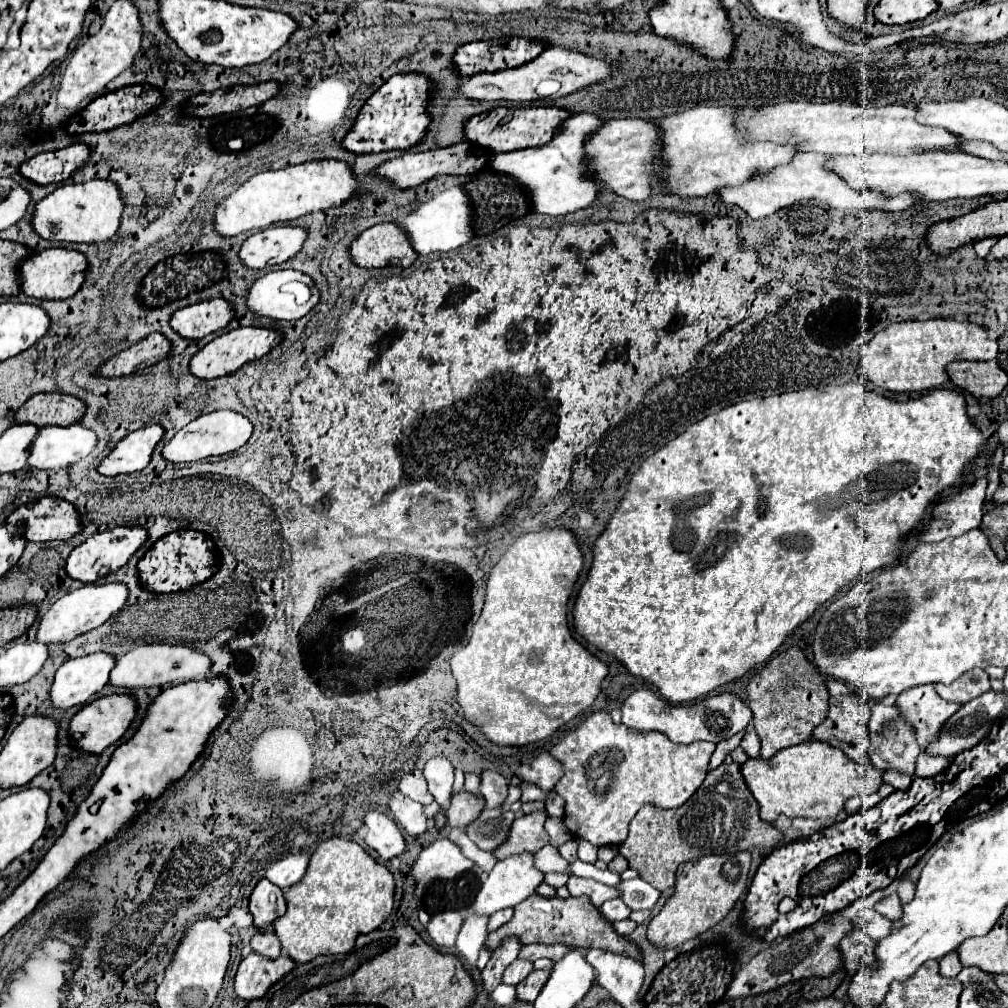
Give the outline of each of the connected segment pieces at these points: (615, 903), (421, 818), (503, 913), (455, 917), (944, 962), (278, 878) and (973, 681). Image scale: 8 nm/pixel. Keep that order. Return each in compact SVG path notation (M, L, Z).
M617 897L617 899L605 901L605 903L601 905L601 915L603 915L607 921L615 923L615 921L627 919L627 917L631 915L631 909L625 905L625 901L623 901L621 897Z
M395 793L389 801L389 809L393 811L399 825L411 835L419 837L429 829L429 819L423 813L423 805L411 801L409 797L403 797L401 793Z
M507 907L507 909L501 909L501 911L493 913L493 915L489 917L489 931L495 931L497 927L505 925L511 917L513 917L513 909L511 909L511 907Z
M445 911L445 913L437 913L431 917L429 925L427 925L427 933L429 937L443 947L453 947L455 945L455 937L461 929L463 917L459 911Z
M951 951L949 955L945 955L945 959L941 959L939 965L941 965L939 973L941 973L943 977L955 977L955 975L961 971L961 963L959 963L957 951Z
M297 853L297 855L287 855L283 859L279 859L275 865L271 865L267 869L267 879L281 887L283 891L289 889L293 883L301 881L305 871L309 867L309 855L305 853Z
M983 669L967 671L965 675L961 675L961 679L957 679L955 683L951 683L947 687L937 683L939 697L945 701L951 701L951 703L959 703L959 705L983 695L989 689L991 689L989 675Z

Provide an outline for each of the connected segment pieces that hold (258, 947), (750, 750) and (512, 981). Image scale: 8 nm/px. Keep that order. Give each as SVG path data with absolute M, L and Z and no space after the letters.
M265 931L257 933L253 939L251 939L251 947L255 953L267 957L267 959L277 959L281 955L281 945L279 945L279 939L275 935L267 935Z
M749 729L741 741L741 749L749 755L749 757L759 757L759 737L753 729Z
M517 959L517 961L513 961L513 963L505 969L505 973L503 973L503 983L507 983L507 985L517 985L517 983L521 983L531 971L533 971L533 963L531 963L529 959Z

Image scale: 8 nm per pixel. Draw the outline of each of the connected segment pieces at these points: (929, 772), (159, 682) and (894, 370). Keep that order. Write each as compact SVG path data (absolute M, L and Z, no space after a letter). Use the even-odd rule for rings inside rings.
M921 753L917 759L917 769L913 777L933 777L937 773L941 773L947 765L951 763L951 759L943 759L943 757L931 757Z
M149 643L139 645L131 651L127 651L123 657L117 659L117 665L111 671L109 685L121 685L121 687L167 687L175 683L185 681L197 681L205 679L213 669L211 659L203 655L197 647L191 645L167 645L167 643Z
M929 319L929 321L903 321L903 323L891 323L885 331L879 331L863 349L861 369L867 375L867 379L883 389L889 391L925 391L941 387L949 381L949 375L945 371L947 363L959 361L959 359L973 359L973 361L989 361L997 357L997 341L989 339L987 331L981 325L975 325L971 321L955 321L955 319Z

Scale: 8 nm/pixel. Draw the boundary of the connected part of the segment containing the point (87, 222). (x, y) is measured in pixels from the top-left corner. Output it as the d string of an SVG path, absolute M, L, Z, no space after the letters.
M93 179L77 185L63 185L41 199L35 207L33 227L43 239L71 241L71 243L99 243L109 241L119 233L125 201L115 181Z

